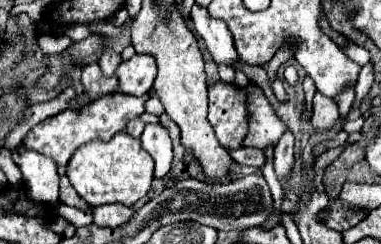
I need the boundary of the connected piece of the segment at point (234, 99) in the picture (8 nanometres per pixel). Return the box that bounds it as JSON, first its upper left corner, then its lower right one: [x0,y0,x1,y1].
[209,81,249,149]

